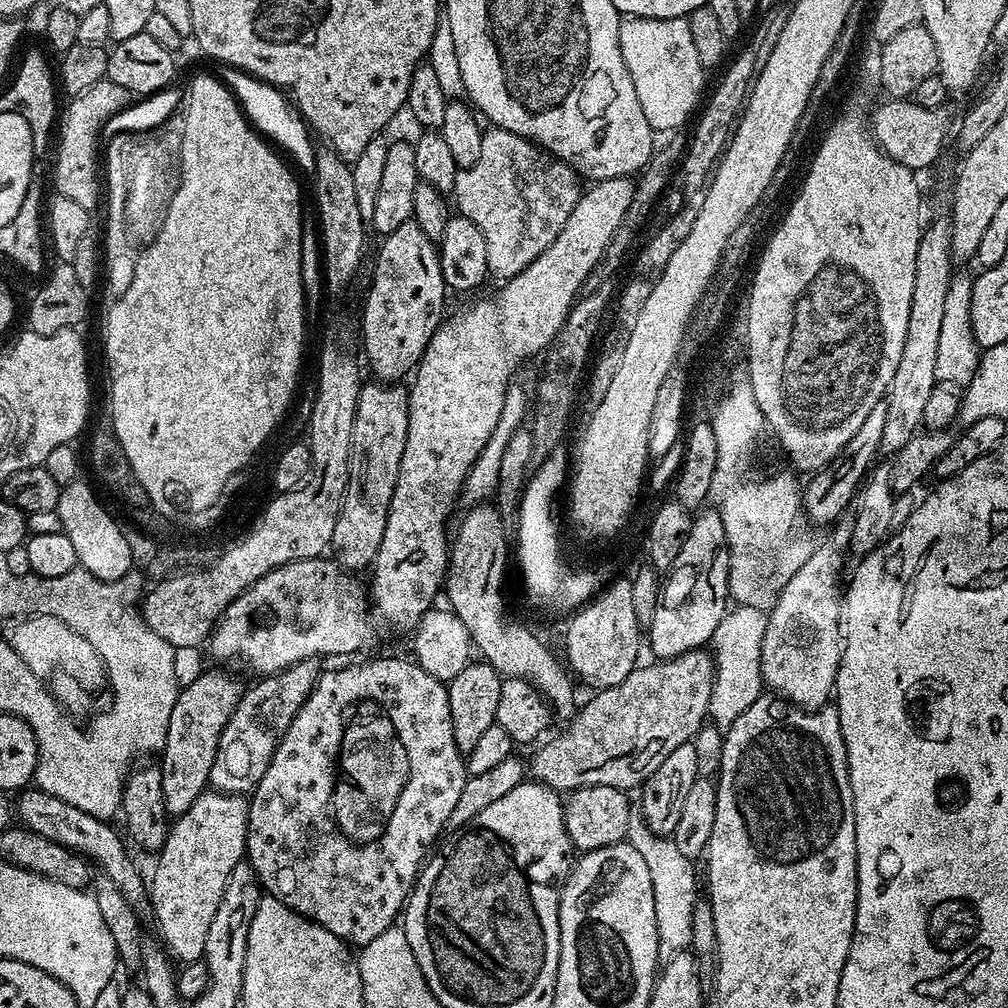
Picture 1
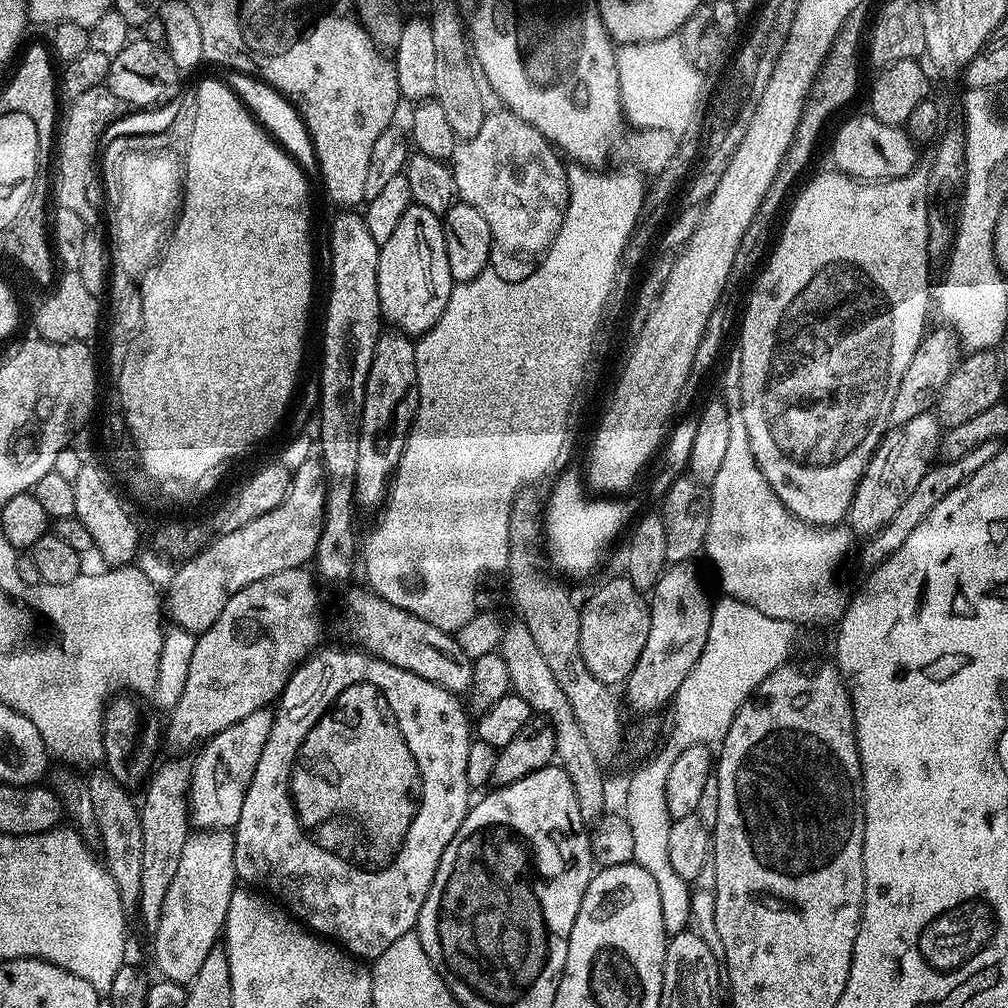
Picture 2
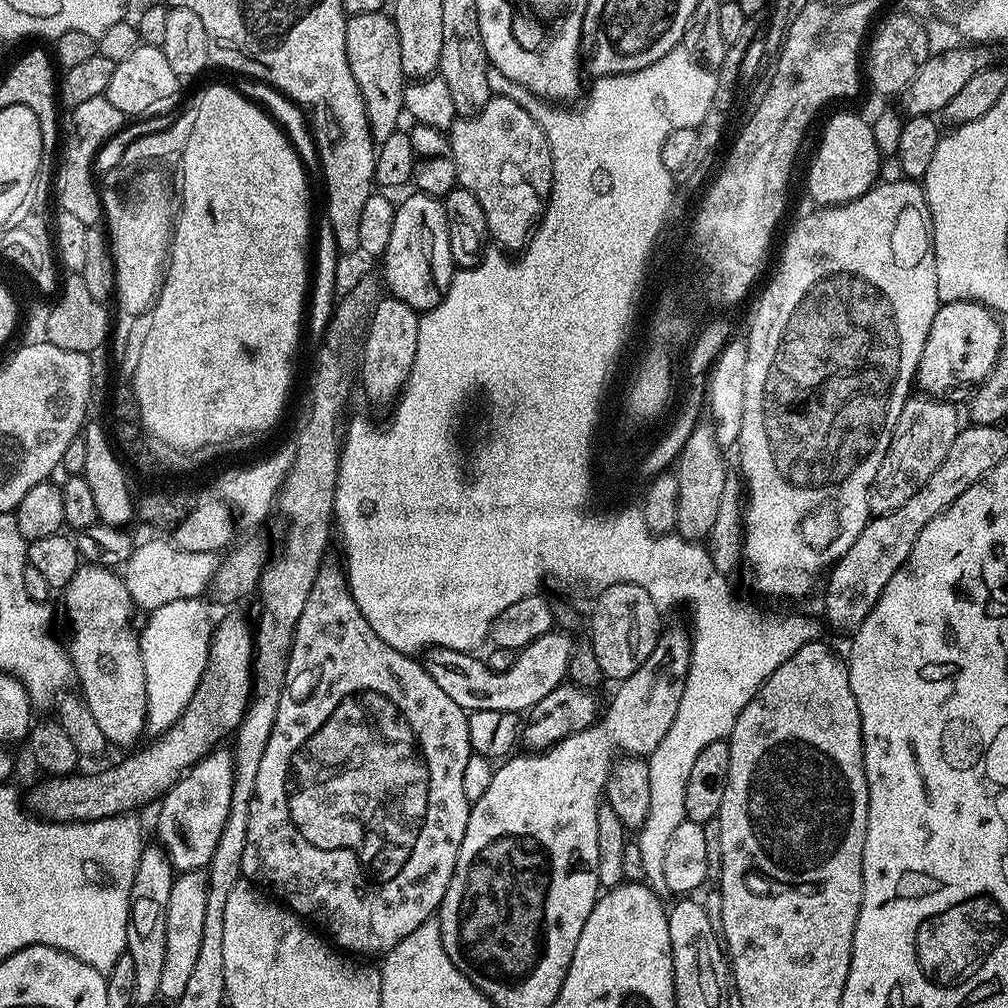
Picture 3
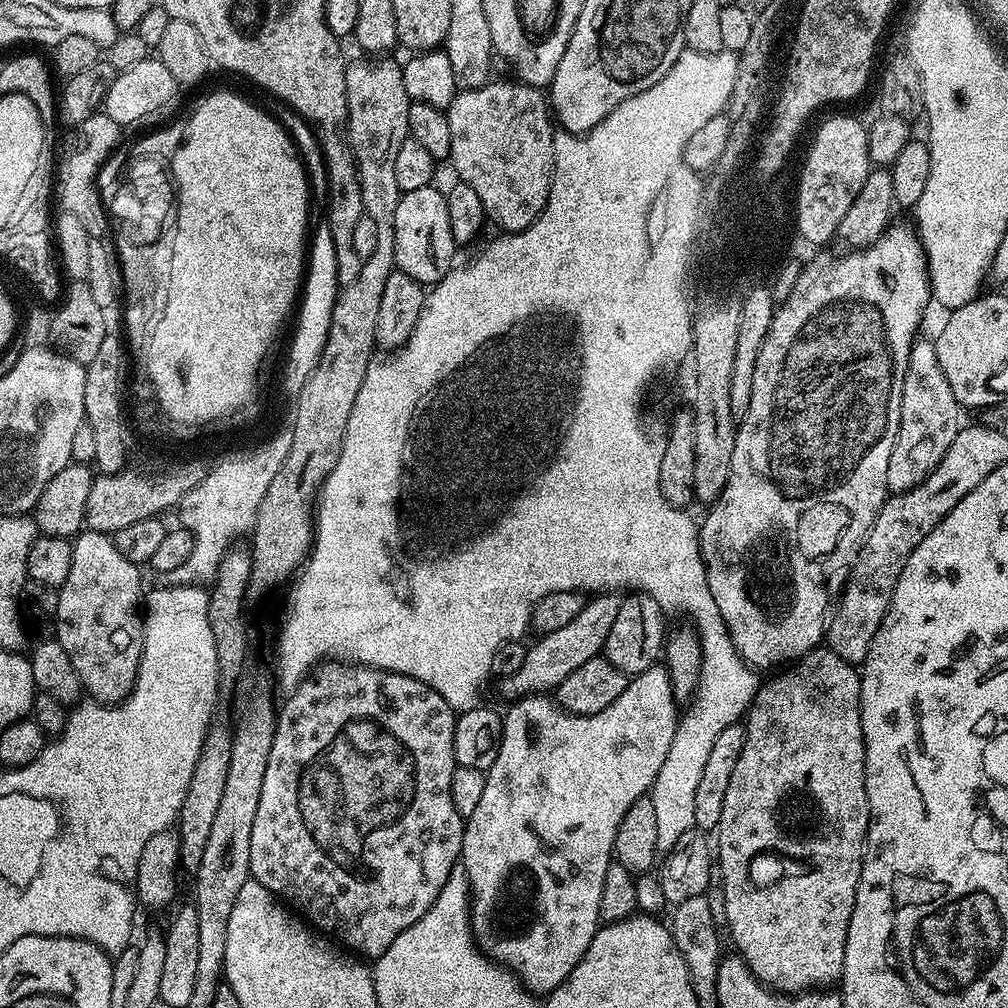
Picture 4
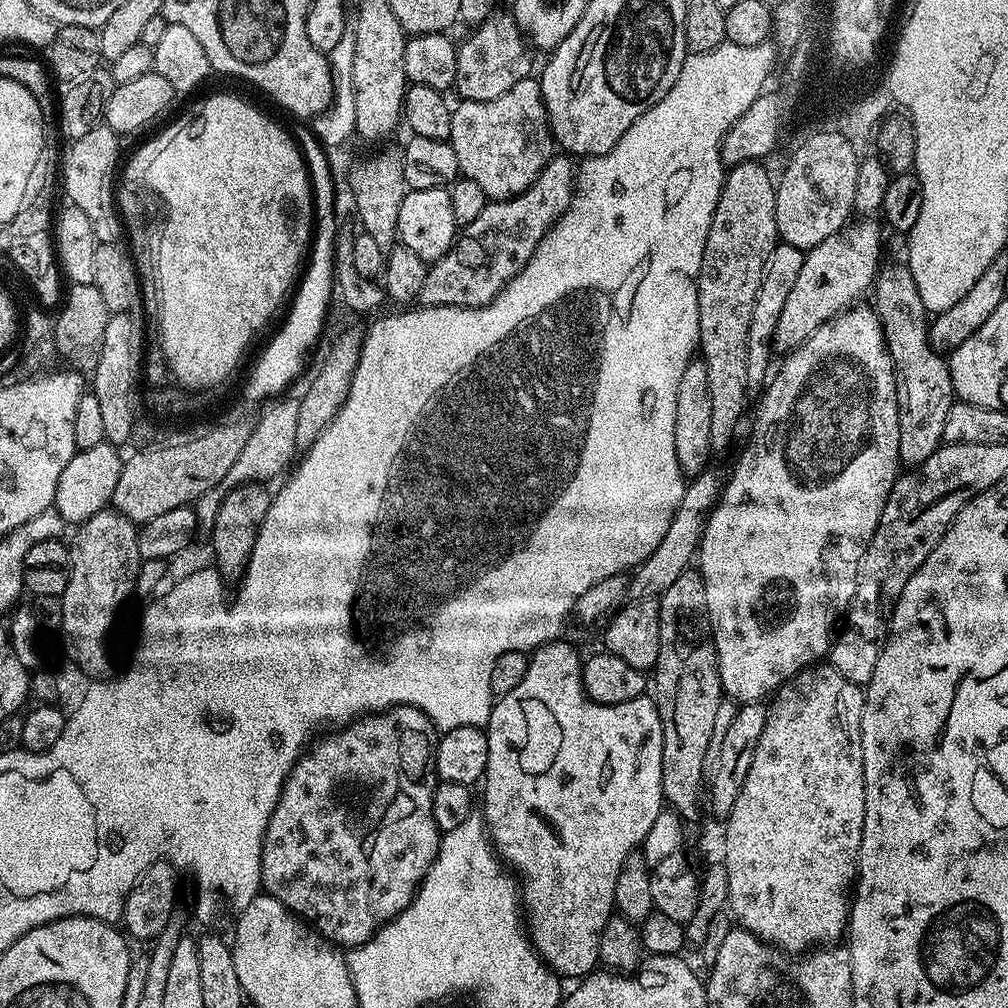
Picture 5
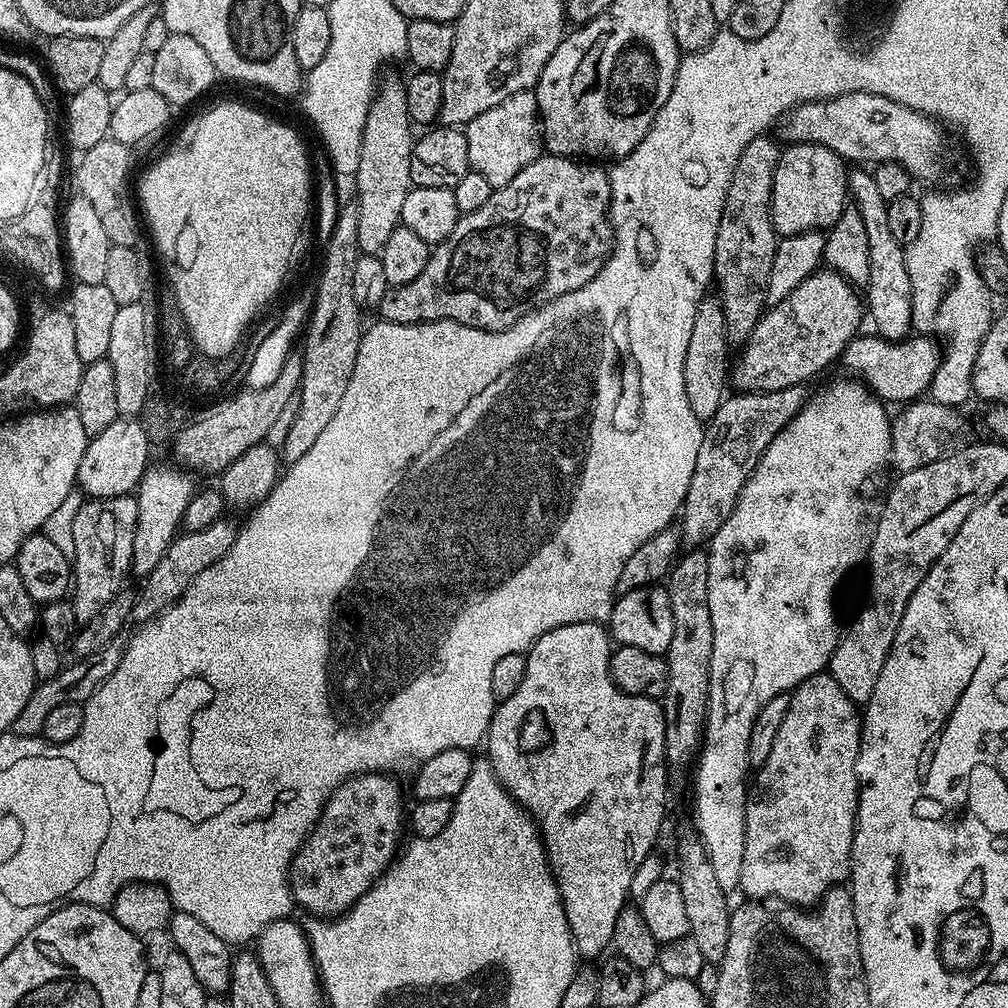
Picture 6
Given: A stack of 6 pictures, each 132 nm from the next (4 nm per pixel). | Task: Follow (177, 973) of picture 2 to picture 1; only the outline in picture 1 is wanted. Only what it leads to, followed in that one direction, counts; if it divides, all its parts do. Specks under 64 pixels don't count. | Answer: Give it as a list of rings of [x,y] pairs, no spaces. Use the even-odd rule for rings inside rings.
[[[205,790],[188,810],[171,821],[168,837],[163,848],[155,857],[156,869],[150,872],[150,899],[155,927],[160,927],[159,939],[170,953],[173,961],[185,965],[199,961],[206,946],[206,933],[210,931],[210,921],[218,902],[222,902],[222,890],[226,890],[226,878],[230,870],[245,859],[248,846],[248,806],[243,795],[230,792]]]

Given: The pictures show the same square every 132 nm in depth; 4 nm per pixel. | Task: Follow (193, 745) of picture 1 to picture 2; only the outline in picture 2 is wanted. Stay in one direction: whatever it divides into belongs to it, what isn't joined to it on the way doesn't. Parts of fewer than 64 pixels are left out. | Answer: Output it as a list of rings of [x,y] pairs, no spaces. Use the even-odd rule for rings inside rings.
[[[168,760],[147,781],[149,784],[144,792],[144,804],[142,800],[139,805],[142,822],[142,890],[136,908],[148,930],[155,930],[158,926],[166,890],[170,890],[170,882],[174,882],[174,873],[182,858],[182,846],[186,846],[190,835],[188,791],[191,781],[192,764],[189,761]]]

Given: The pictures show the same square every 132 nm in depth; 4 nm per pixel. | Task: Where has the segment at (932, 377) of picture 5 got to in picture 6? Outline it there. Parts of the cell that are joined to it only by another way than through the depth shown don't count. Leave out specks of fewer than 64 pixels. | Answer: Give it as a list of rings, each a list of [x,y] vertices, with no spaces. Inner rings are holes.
[[[853,169],[848,176],[849,197],[853,205],[862,214],[866,225],[866,238],[870,266],[868,267],[868,300],[866,296],[866,312],[872,315],[876,323],[875,331],[884,340],[903,340],[913,331],[912,327],[912,283],[906,270],[905,245],[899,244],[890,231],[887,221],[887,201],[879,193],[871,171]]]

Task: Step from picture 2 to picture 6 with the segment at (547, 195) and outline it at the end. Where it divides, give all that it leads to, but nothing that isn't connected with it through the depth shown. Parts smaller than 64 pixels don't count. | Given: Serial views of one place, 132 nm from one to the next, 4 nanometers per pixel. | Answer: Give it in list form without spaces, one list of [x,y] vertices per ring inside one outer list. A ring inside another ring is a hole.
[[[519,92],[498,106],[490,106],[486,114],[478,114],[464,129],[471,171],[482,174],[493,189],[506,186],[530,162],[542,155],[542,128],[536,106],[536,93]]]

